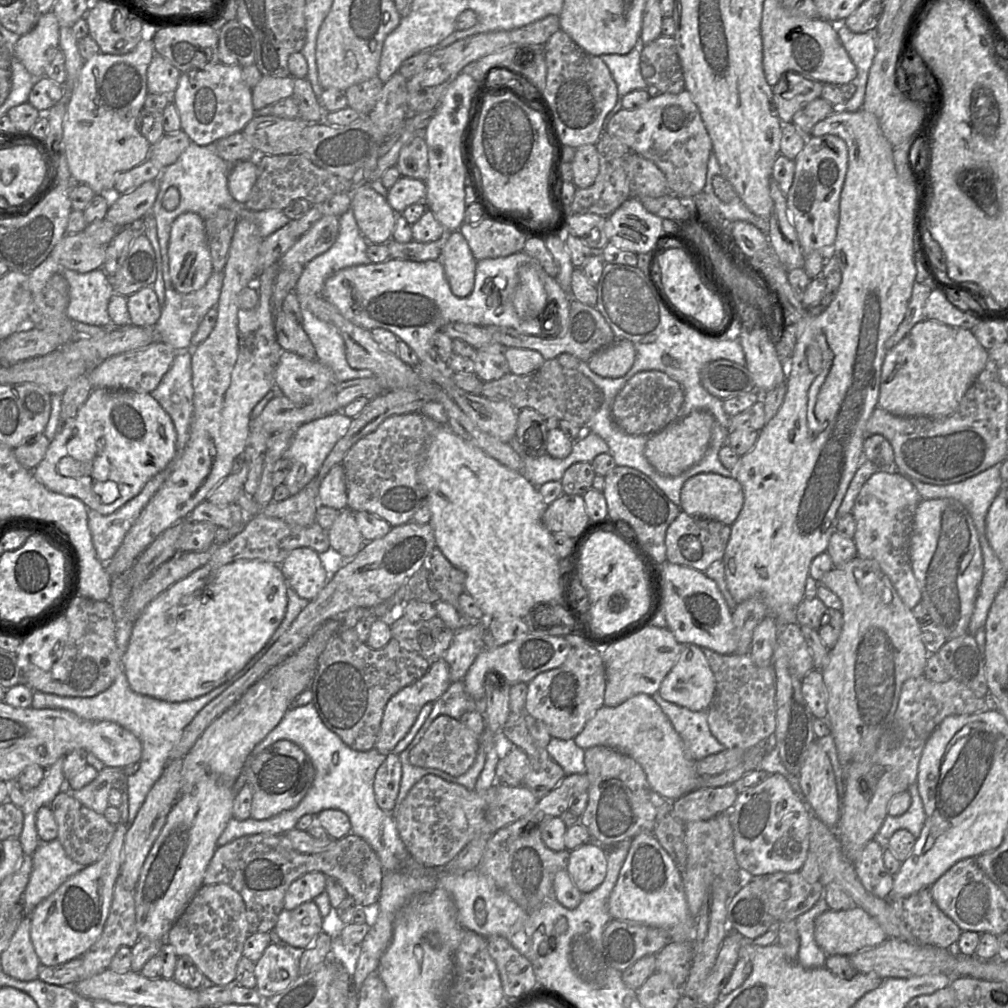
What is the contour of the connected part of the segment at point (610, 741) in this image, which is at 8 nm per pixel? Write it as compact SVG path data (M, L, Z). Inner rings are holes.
M637 694L614 707L603 705L587 721L574 741L577 746L585 750L594 746L606 746L632 757L643 768L651 788L670 801L680 799L698 788L700 775L697 773L696 761L686 755L680 735L661 707L648 694Z

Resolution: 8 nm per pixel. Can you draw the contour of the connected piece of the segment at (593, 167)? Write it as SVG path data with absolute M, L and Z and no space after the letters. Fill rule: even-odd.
M593 144L582 145L575 149L571 161L573 183L576 188L590 187L599 172L599 156Z

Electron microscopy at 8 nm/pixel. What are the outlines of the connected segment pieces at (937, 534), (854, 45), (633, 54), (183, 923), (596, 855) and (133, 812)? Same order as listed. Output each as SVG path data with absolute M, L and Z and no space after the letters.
M954 498L922 499L911 525L909 556L927 613L940 626L947 641L966 634L983 577L983 556L976 527L965 506Z
M844 21L833 22L832 24L834 25L834 29L838 33L843 47L845 48L846 52L848 53L852 62L857 68L857 77L852 81L852 83L854 83L854 85L856 86L856 91L854 95L851 99L845 101L843 106L835 109L842 109L848 112L856 112L862 109L863 106L869 70L877 52L877 32L876 29L873 29L864 33L855 33L847 27Z
M639 36L634 48L629 53L625 55L603 54L600 56L617 86L617 101L604 119L603 132L606 131L610 119L622 109L622 99L627 93L646 89L651 97L661 94L660 90L655 86L648 86L641 75L640 56L643 47L644 44Z
M226 884L203 885L169 930L165 942L174 948L177 957L190 958L213 985L227 986L235 984L237 963L249 935L240 894Z
M590 841L570 851L566 869L582 894L595 890L607 874L607 849Z
M123 670L117 675L113 684L105 691L93 697L64 697L55 694L34 691L30 708L33 709L63 709L76 714L87 721L110 721L133 733L141 742L142 755L139 761L140 767L133 774L127 777L128 789L128 821L127 826L136 818L148 792L155 782L160 778L166 764L169 761L171 751L180 740L183 730L198 714L198 712L209 704L213 699L222 694L236 679L231 679L213 689L201 697L183 701L166 702L149 696L134 692L128 683Z

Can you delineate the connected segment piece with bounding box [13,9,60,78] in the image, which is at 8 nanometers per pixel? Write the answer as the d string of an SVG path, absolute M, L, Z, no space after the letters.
M53 9L43 14L35 27L21 36L13 48L13 57L35 78L45 76L48 65L59 49L60 25Z

